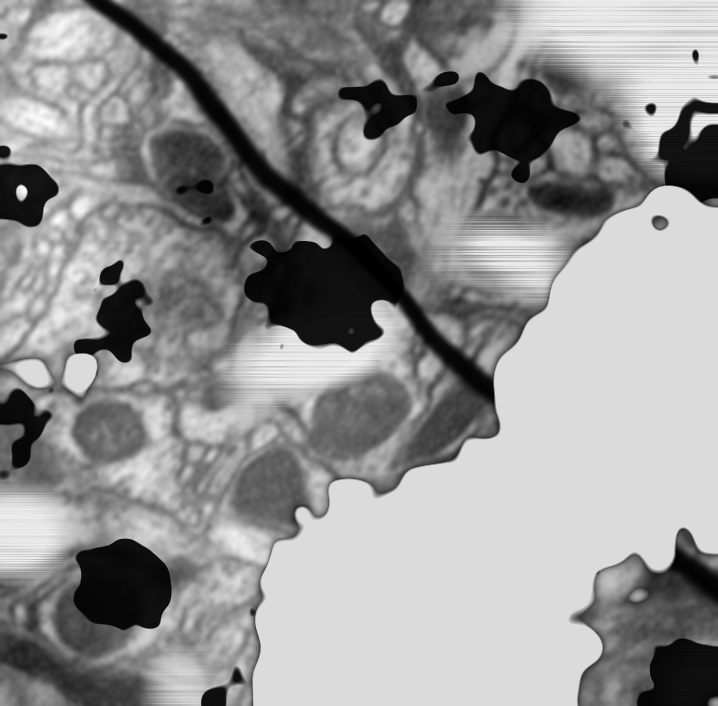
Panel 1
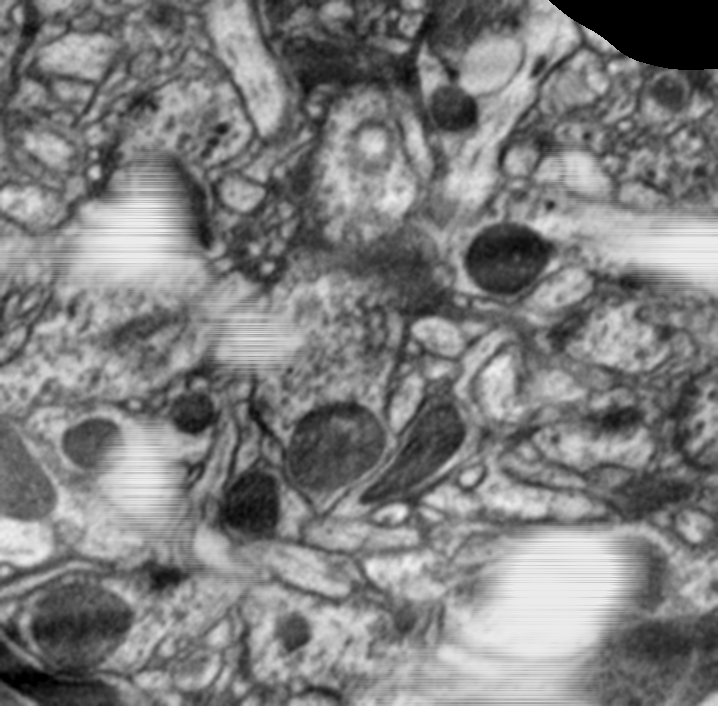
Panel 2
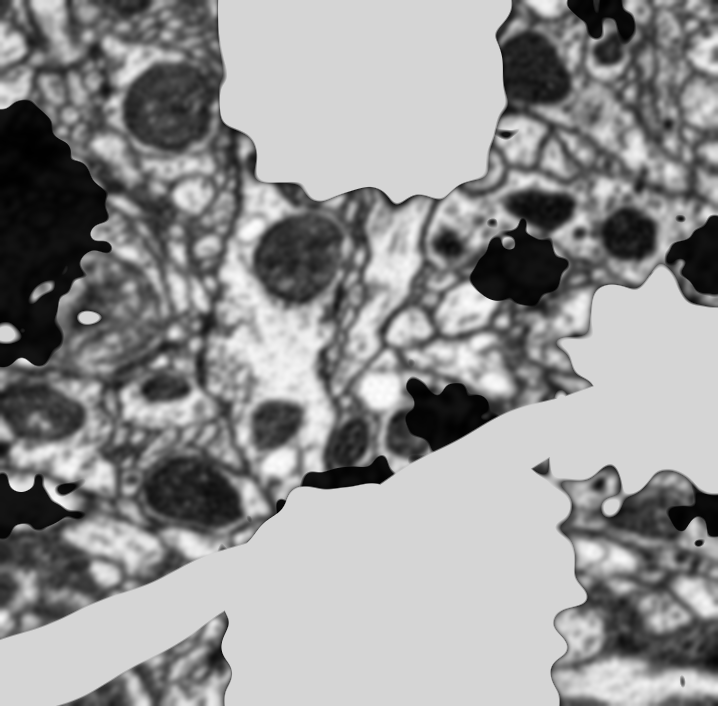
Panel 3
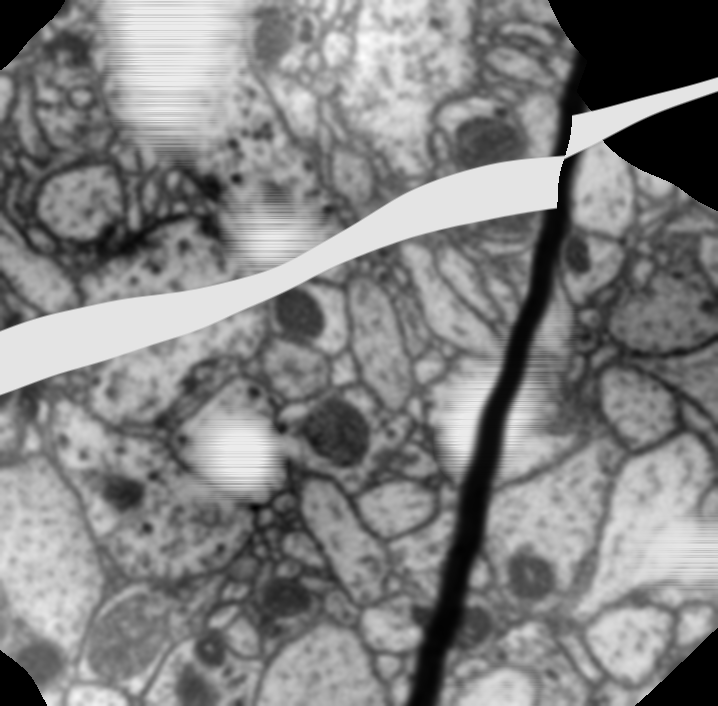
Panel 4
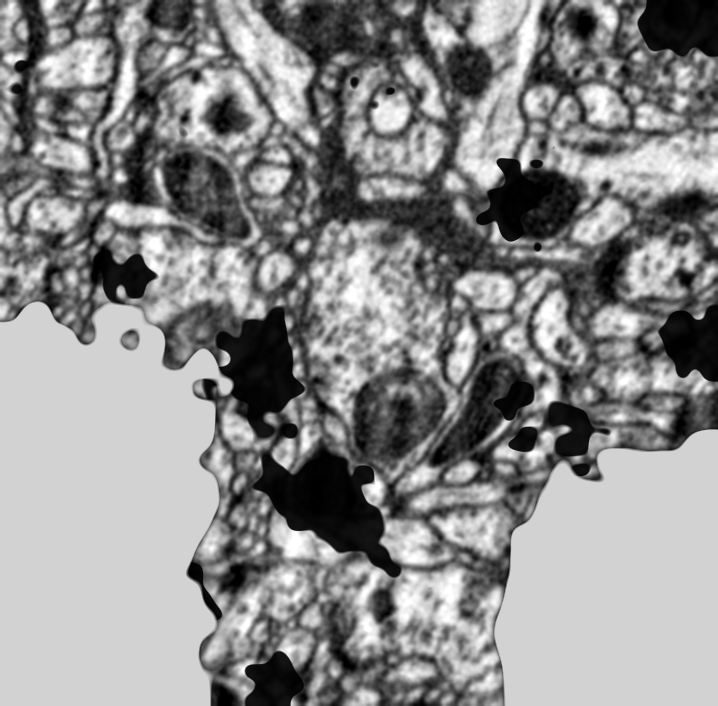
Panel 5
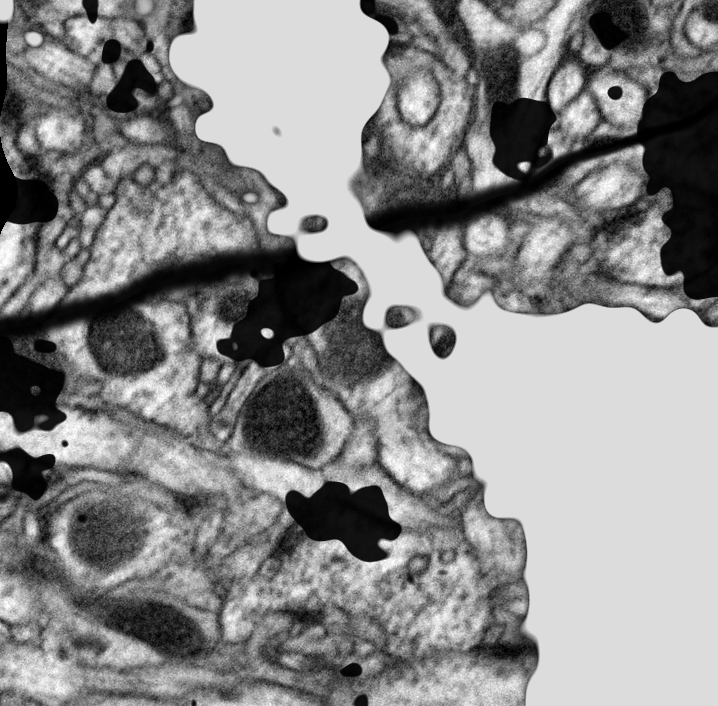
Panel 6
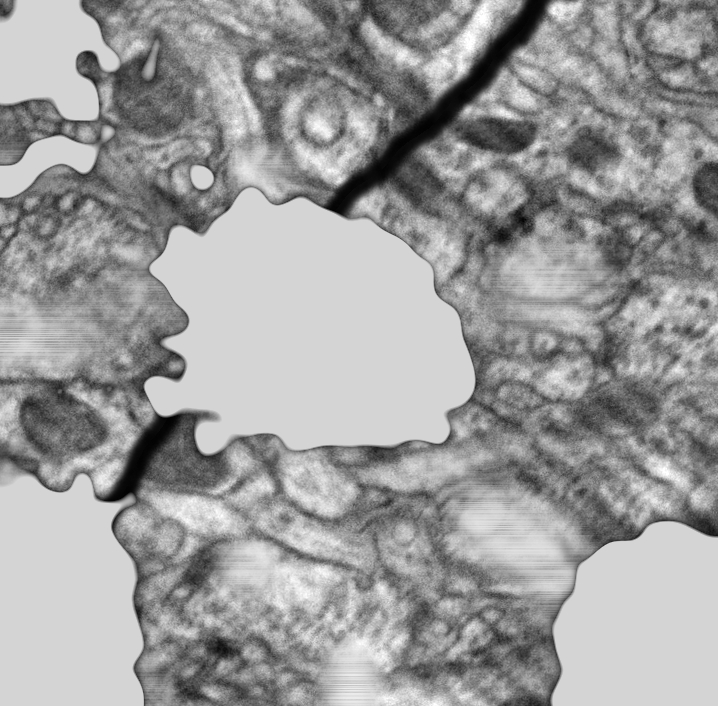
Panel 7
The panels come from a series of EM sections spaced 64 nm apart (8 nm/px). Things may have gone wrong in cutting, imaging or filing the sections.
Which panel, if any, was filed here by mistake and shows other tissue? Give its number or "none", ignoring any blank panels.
4

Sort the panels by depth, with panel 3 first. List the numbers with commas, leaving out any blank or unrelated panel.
3, 7, 6, 1, 5, 2

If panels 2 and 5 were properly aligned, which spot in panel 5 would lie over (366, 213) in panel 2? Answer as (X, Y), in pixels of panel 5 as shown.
(394, 178)

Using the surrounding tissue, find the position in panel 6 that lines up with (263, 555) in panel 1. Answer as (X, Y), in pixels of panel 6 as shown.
(276, 486)

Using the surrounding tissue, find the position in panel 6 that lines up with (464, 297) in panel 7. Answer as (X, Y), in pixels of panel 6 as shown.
(570, 274)

